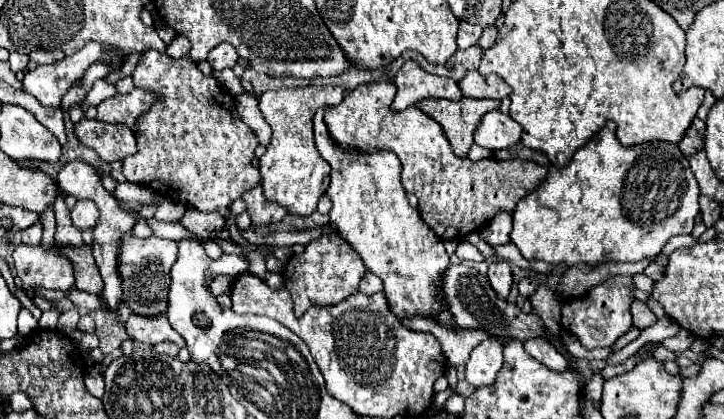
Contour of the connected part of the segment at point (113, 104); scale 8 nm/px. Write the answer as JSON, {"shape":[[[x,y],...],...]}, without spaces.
{"shape":[[[134,89],[130,95],[116,95],[102,101],[98,105],[96,119],[108,123],[126,123],[130,129],[134,129],[134,121],[138,115],[150,109],[150,103],[154,103],[154,95],[150,95],[150,91]]]}

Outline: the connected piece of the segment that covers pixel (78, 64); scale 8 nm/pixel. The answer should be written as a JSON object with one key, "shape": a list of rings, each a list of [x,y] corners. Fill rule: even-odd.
{"shape":[[[88,41],[80,51],[76,51],[74,55],[70,57],[64,57],[62,61],[58,63],[52,63],[52,65],[40,65],[36,67],[34,71],[28,71],[25,73],[22,80],[24,91],[30,93],[32,97],[36,97],[40,101],[40,105],[44,107],[60,107],[62,103],[62,97],[64,93],[78,81],[82,79],[82,75],[86,73],[88,67],[92,67],[94,63],[106,63],[110,67],[110,71],[118,71],[122,65],[124,65],[124,55],[120,49],[116,49],[114,45],[102,45],[98,41]]]}

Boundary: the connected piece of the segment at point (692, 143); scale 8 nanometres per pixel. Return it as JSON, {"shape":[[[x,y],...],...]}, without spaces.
{"shape":[[[696,117],[688,127],[688,131],[684,133],[678,147],[684,151],[686,157],[690,157],[694,155],[694,151],[698,151],[698,147],[702,147],[702,143],[704,143],[704,121]]]}

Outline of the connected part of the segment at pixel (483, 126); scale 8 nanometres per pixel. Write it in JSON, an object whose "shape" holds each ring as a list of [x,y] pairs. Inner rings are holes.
{"shape":[[[490,111],[480,119],[474,131],[474,143],[492,151],[510,149],[516,143],[520,143],[520,135],[522,127],[510,115],[504,115],[500,111]]]}

